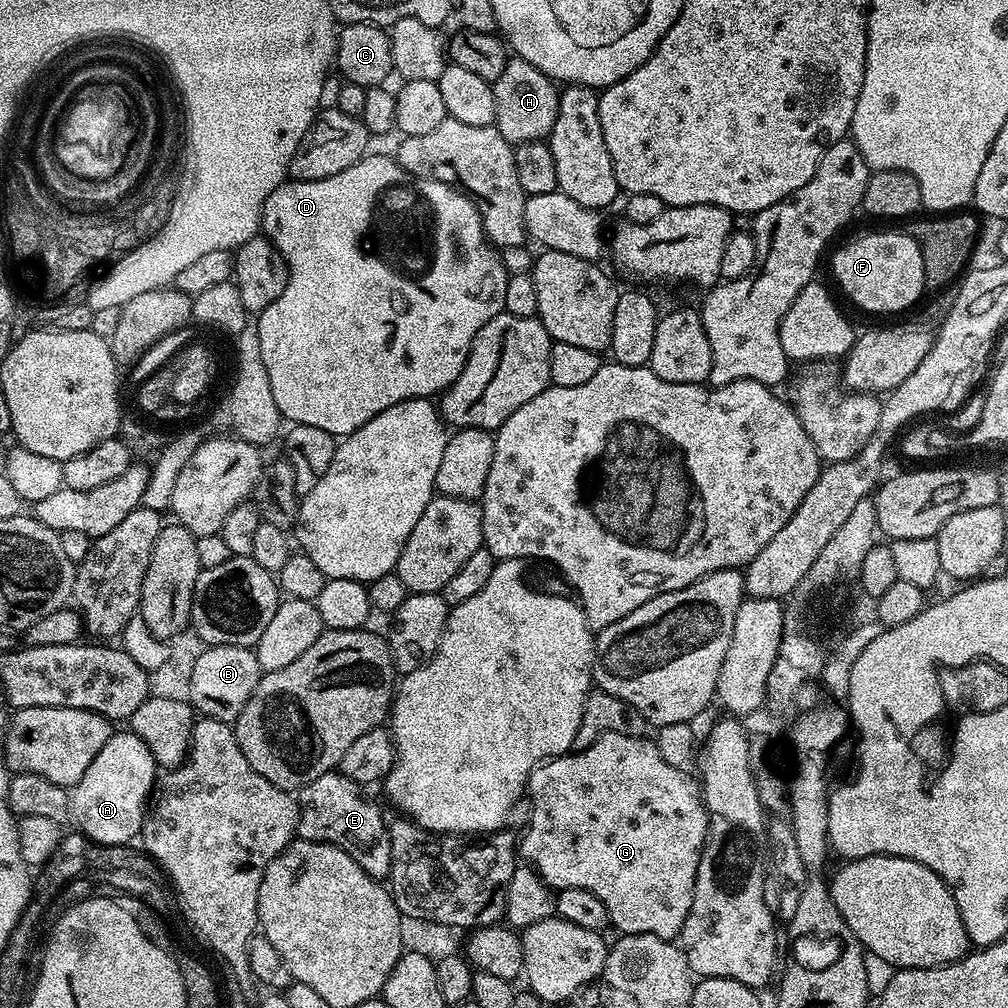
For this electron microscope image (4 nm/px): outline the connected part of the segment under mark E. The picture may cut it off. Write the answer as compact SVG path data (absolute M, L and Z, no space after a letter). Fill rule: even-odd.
M333 770L314 778L305 788L299 789L298 807L300 817L296 823L296 836L310 842L322 842L346 850L366 874L383 881L392 870L390 834L386 816L367 796L358 782L346 778L339 770Z

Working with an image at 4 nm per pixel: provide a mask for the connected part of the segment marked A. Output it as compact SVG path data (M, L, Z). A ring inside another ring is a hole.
M130 730L117 731L108 739L106 746L98 750L98 758L94 758L90 766L86 766L86 774L82 774L80 781L71 789L70 812L74 817L74 824L76 820L75 827L97 844L128 844L135 841L132 839L135 836L137 839L144 827L146 809L157 779L158 765L146 742L142 742L142 738L138 738Z

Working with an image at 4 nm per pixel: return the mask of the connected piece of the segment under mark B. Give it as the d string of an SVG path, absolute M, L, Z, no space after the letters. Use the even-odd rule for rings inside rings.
M213 644L196 656L188 672L187 699L201 717L232 724L242 714L261 678L258 658L252 648Z

